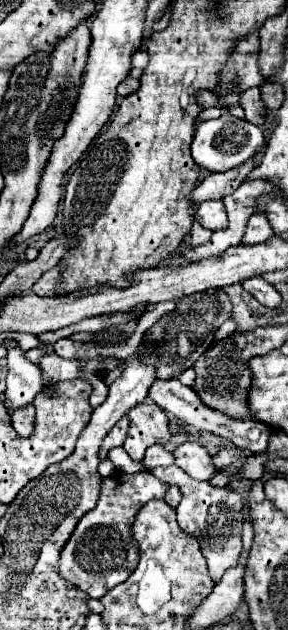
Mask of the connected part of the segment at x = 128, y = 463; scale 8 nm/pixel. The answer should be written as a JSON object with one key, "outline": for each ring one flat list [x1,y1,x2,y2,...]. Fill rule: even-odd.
{"outline":[[117,447,113,453,109,453,109,459,123,473,149,471,157,479,161,479,169,485,177,485,181,489,183,499,177,507,177,523,189,537,195,537,201,543,201,551,207,559,207,567,209,567,209,575,211,575,213,583,219,583,223,573,237,565,237,559,241,553,241,525,243,525,243,513,241,513,243,495,239,491,233,491,231,487,213,487,207,481,195,481,179,467,145,469,143,463,131,461,129,455,123,451,123,447]]}

